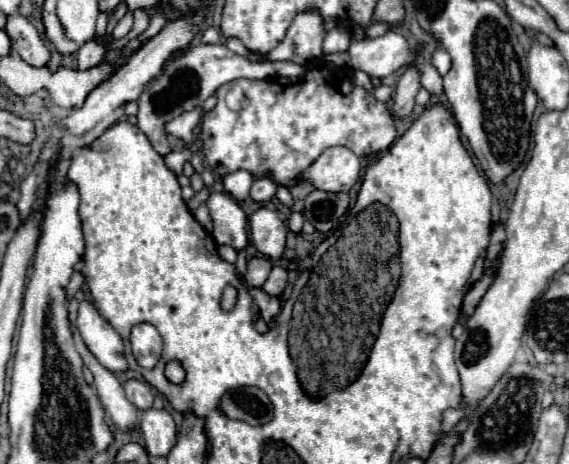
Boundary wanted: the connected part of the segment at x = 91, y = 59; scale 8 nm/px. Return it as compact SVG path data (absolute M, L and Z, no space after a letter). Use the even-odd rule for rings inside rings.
M94 39L88 41L86 45L80 47L80 51L76 53L76 59L78 59L78 69L90 69L90 67L96 67L102 57L106 55L106 49L104 49L104 43L96 43Z

